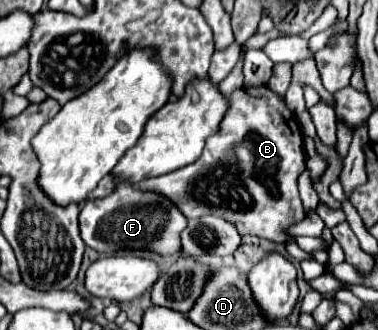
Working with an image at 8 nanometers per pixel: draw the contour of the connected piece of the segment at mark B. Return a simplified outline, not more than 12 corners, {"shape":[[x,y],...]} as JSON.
{"shape":[[269,87],[229,95],[203,155],[133,185],[285,243],[303,133]]}

